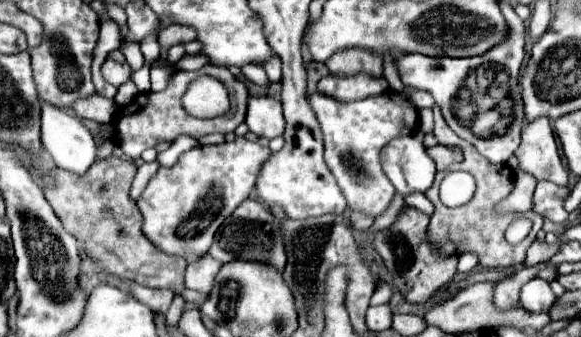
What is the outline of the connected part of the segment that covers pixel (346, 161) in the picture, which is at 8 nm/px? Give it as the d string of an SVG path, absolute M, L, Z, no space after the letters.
M405 87L399 93L387 91L351 103L337 101L335 97L323 93L309 95L309 103L317 115L325 141L325 163L335 175L337 185L341 187L351 211L379 217L391 205L395 197L395 187L381 167L379 153L391 139L401 135L405 127L405 117L415 109L411 101L411 91L411 87Z

